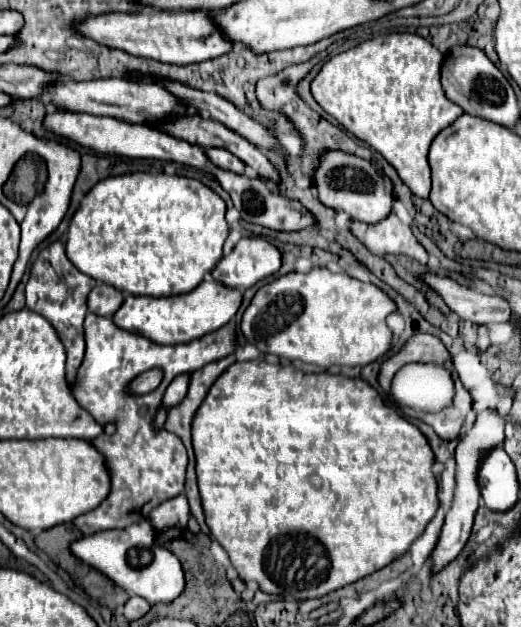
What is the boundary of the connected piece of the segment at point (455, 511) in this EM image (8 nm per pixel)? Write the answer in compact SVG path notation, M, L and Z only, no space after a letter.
M487 410L487 412L479 414L473 428L457 444L457 448L455 448L455 460L457 460L455 500L453 500L449 512L447 512L445 524L441 528L439 542L437 542L435 552L433 552L433 572L441 570L445 564L449 564L463 550L463 546L467 544L467 538L469 538L471 526L473 526L473 518L475 518L475 512L479 508L479 498L481 498L479 496L479 486L477 486L477 470L479 470L477 462L481 460L481 454L487 452L487 448L501 446L503 440L505 440L505 420L495 410Z

